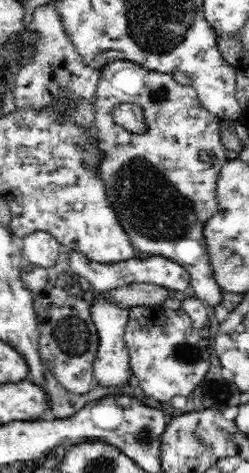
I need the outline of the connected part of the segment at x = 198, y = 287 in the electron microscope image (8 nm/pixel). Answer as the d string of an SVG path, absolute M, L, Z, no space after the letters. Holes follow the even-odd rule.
M113 60L112 63L107 65L107 67L105 67L105 69L103 69L99 74L100 77L96 87L96 99L93 103L95 116L94 127L96 129L97 143L99 143L99 148L103 150L103 153L101 153L98 175L101 176L101 181L105 184L105 195L109 198L109 203L113 206L113 211L117 213L117 217L125 229L125 232L128 234L134 249L138 249L140 252L149 254L149 257L147 257L147 259L136 257L117 264L101 264L90 261L83 253L68 250L63 247L61 251L68 253L71 270L76 273L76 275L89 280L89 284L92 285L96 293L105 293L108 290L117 289L118 287L135 282L152 283L166 287L168 290L172 290L180 296L191 291L199 300L203 300L211 309L222 305L224 293L220 288L220 285L217 283L217 280L215 280L213 270L210 265L209 255L204 239L204 228L206 221L209 221L209 218L213 217L217 210L217 175L221 171L222 165L225 165L225 162L228 160L225 156L227 149L223 144L221 144L219 137L219 121L223 120L223 118L217 116L215 113L209 113L209 110L205 109L198 100L196 89L191 85L180 84L174 79L172 74L149 70L146 67L134 64L127 60ZM119 103L132 103L133 105L142 107L144 122L146 129L148 130L145 130L142 134L136 134L127 131L124 127L121 127L121 125L113 119L112 114L113 107L115 107L115 105L119 105Z

